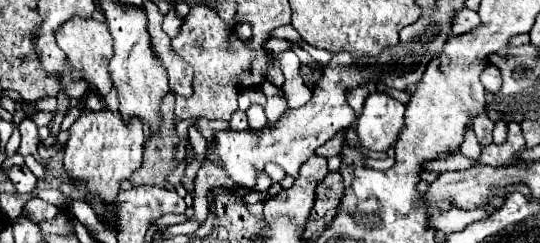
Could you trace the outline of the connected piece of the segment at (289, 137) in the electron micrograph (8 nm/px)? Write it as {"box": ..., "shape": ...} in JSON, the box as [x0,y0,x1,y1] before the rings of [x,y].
{"box":[202,54,362,188],"shape":[[[336,54],[328,66],[322,70],[322,78],[312,94],[312,100],[296,110],[286,110],[272,126],[264,126],[260,130],[218,130],[214,132],[214,142],[206,146],[206,154],[202,158],[204,162],[212,162],[220,170],[224,170],[236,184],[254,188],[256,186],[256,174],[264,170],[268,162],[274,162],[286,170],[288,176],[296,178],[300,166],[314,154],[318,146],[322,146],[326,140],[330,140],[340,128],[352,126],[356,122],[354,110],[346,102],[346,88],[356,86],[362,82],[362,68],[356,66],[356,70],[344,70],[344,62],[352,62],[350,54]]]}

